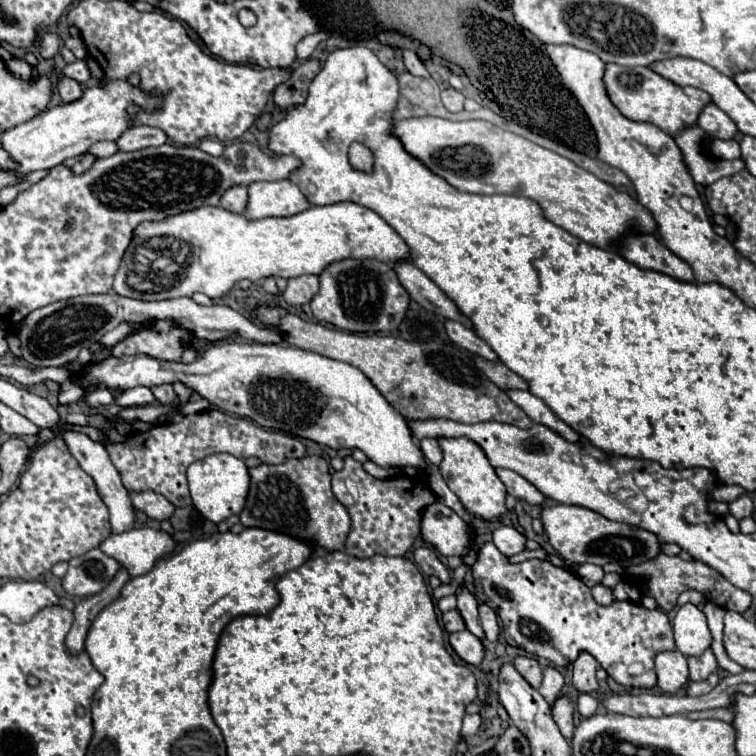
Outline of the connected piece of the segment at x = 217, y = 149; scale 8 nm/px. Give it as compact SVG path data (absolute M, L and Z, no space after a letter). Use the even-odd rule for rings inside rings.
M209 138L201 140L201 142L199 142L199 148L201 148L203 152L207 152L209 156L221 156L221 152L223 152L223 144L221 144L219 140L209 140Z

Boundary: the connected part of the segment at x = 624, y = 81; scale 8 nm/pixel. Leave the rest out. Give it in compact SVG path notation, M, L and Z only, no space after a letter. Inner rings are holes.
M607 64L605 86L607 86L611 102L617 106L617 110L623 116L637 122L651 122L669 136L675 136L683 128L695 126L699 112L705 108L705 104L711 102L711 96L707 92L699 88L691 88L691 86L681 88L643 66Z

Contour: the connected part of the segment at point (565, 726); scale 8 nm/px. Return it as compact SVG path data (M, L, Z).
M559 696L553 706L551 706L551 714L553 714L553 720L555 724L559 726L561 734L565 736L565 740L569 740L573 736L573 710L575 710L575 704L571 702L569 696Z

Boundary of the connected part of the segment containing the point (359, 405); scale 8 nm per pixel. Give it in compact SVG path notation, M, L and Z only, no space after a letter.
M221 342L205 350L195 362L183 364L183 362L165 362L147 354L135 354L135 356L107 356L101 362L91 362L81 366L79 370L69 370L69 380L83 388L85 394L95 392L97 388L107 390L119 390L125 392L135 386L161 386L161 384L175 384L183 382L187 388L199 392L205 400L209 400L211 406L231 412L237 416L251 418L263 428L273 428L287 432L291 436L309 438L317 444L325 444L329 448L341 450L341 448L359 448L365 452L365 456L383 466L383 468L399 468L399 466L415 466L427 470L427 462L419 450L419 446L413 442L411 430L405 422L405 418L381 396L381 392L371 384L371 380L355 366L325 358L315 352L307 352L293 346L281 346L281 344L255 344L255 342Z

